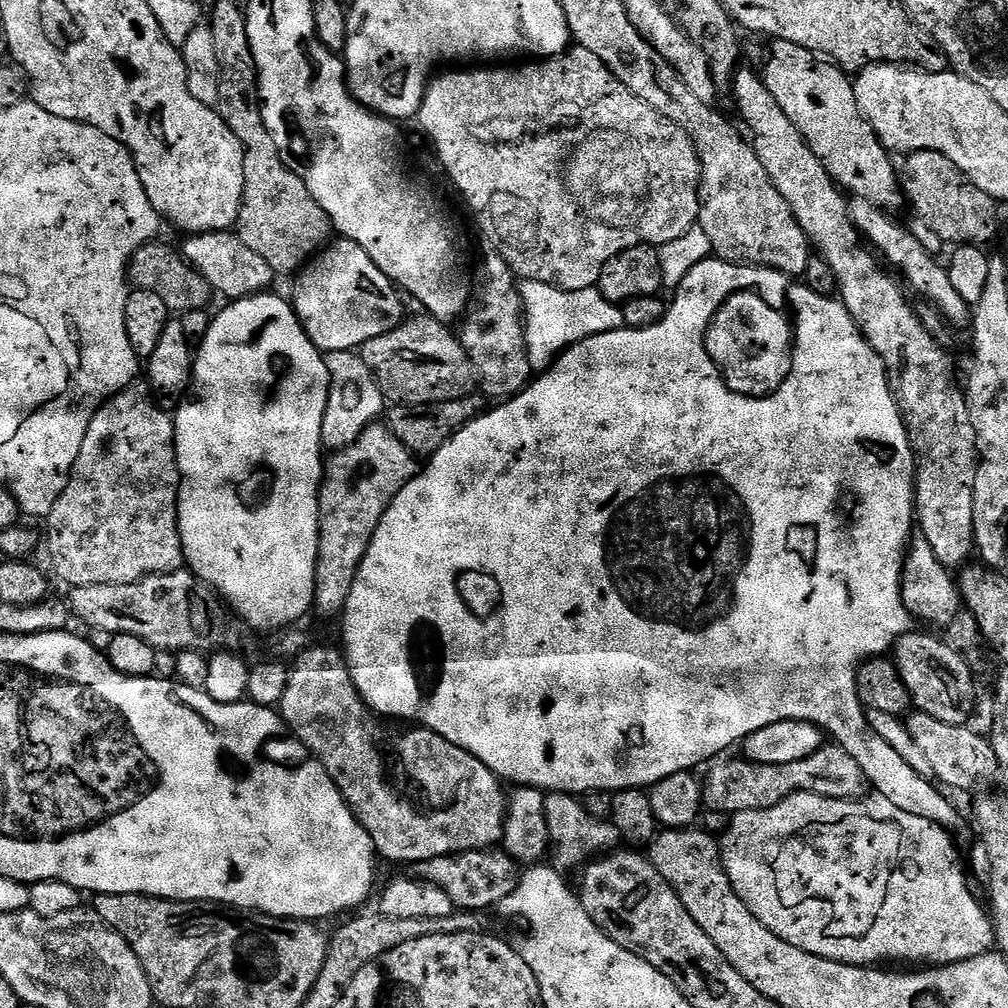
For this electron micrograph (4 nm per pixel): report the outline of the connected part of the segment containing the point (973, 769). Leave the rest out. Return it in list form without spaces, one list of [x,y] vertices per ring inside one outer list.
[[[917,711],[907,717],[906,725],[910,738],[914,738],[918,750],[926,757],[932,776],[945,789],[957,788],[960,792],[975,793],[979,784],[988,784],[997,779],[1000,771],[998,758],[987,735],[979,736],[978,733],[971,732],[971,727],[963,724],[950,726],[946,722],[938,722],[938,718],[930,718],[930,714]]]

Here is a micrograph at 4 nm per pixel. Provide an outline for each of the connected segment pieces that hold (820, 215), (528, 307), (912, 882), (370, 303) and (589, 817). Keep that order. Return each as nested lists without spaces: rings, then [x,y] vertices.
[[[744,66],[737,67],[730,80],[732,100],[740,111],[739,123],[746,129],[747,139],[752,145],[754,154],[758,154],[758,162],[766,166],[766,174],[770,174],[770,182],[786,198],[788,208],[794,214],[798,226],[802,226],[808,235],[809,245],[824,259],[826,267],[832,271],[836,279],[838,299],[845,310],[854,318],[858,330],[866,338],[868,345],[876,352],[881,361],[885,375],[888,376],[888,385],[895,398],[904,425],[908,431],[908,441],[912,444],[914,457],[914,520],[921,532],[923,543],[930,546],[930,550],[938,562],[944,564],[949,570],[959,569],[965,565],[971,556],[974,556],[974,500],[972,498],[972,483],[976,477],[976,439],[974,426],[970,426],[970,414],[964,401],[964,393],[959,383],[952,384],[952,364],[948,361],[946,353],[940,349],[941,341],[931,336],[921,323],[917,311],[908,306],[907,300],[900,293],[899,288],[880,270],[872,258],[873,253],[862,243],[862,237],[852,225],[848,213],[847,201],[835,180],[830,178],[826,166],[810,150],[810,146],[798,134],[794,122],[786,118],[782,106],[778,106],[778,98],[770,94],[764,85],[764,77],[757,71],[751,72]]]
[[[520,280],[520,301],[524,307],[524,337],[528,351],[528,366],[533,373],[545,372],[570,346],[598,334],[625,327],[622,307],[611,304],[599,287],[567,292],[546,282]]]
[[[795,792],[769,808],[738,812],[731,817],[728,829],[718,840],[720,861],[732,883],[732,889],[746,902],[750,914],[766,926],[782,942],[790,942],[790,946],[798,946],[798,950],[806,950],[806,954],[821,956],[827,960],[841,958],[860,958],[856,956],[885,956],[888,960],[932,960],[937,965],[954,964],[957,960],[969,960],[975,956],[983,956],[993,947],[992,921],[989,913],[980,909],[964,882],[964,874],[956,862],[956,852],[948,838],[949,833],[936,824],[926,822],[926,818],[914,818],[914,814],[906,814],[906,810],[898,810],[894,802],[886,802],[886,798],[875,794],[865,795],[854,800],[835,800],[809,792]]]
[[[343,238],[331,241],[324,249],[316,254],[299,273],[294,286],[292,305],[300,323],[307,330],[308,337],[314,342],[317,349],[327,354],[329,352],[353,351],[363,347],[366,341],[372,341],[382,334],[403,323],[404,310],[398,295],[399,291],[378,268],[373,259],[366,254],[362,246],[353,240]]]
[[[549,792],[545,795],[544,805],[550,860],[557,869],[579,869],[613,851],[621,843],[620,831],[612,825],[611,819],[594,818],[594,814],[590,814],[590,810],[586,810],[586,806],[573,793]]]

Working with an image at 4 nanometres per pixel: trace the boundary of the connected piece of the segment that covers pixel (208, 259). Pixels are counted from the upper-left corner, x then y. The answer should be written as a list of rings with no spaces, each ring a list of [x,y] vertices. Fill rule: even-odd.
[[[235,231],[198,232],[187,237],[182,247],[184,260],[194,271],[211,286],[217,297],[225,296],[225,301],[242,300],[245,296],[259,296],[273,286],[274,273],[271,266],[264,261],[246,242],[242,242]]]

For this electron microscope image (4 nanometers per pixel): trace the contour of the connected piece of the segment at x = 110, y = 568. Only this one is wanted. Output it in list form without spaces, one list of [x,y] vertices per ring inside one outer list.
[[[135,387],[126,388],[116,396],[111,396],[96,411],[90,426],[86,430],[86,438],[82,438],[82,450],[72,467],[66,486],[54,506],[49,510],[48,523],[48,556],[52,559],[52,568],[68,583],[68,586],[90,586],[91,584],[133,584],[147,576],[165,576],[168,572],[179,572],[185,567],[182,538],[178,526],[178,485],[180,472],[176,469],[176,425],[173,417],[168,416],[163,407],[147,391],[136,392]]]

